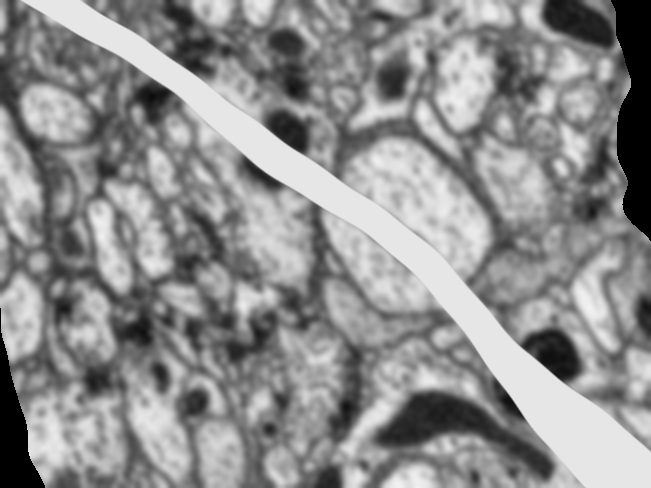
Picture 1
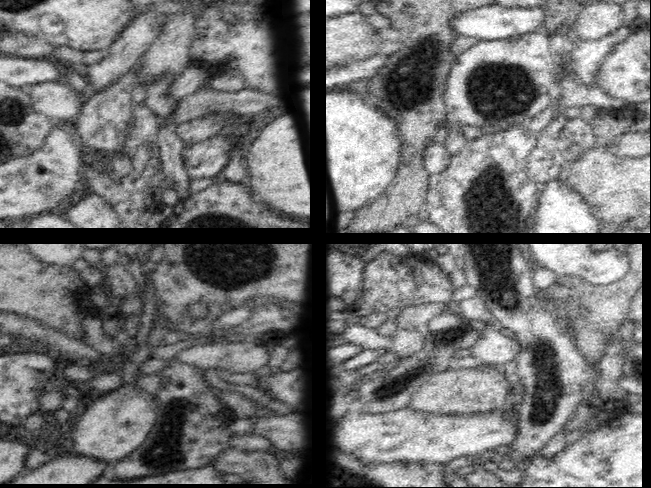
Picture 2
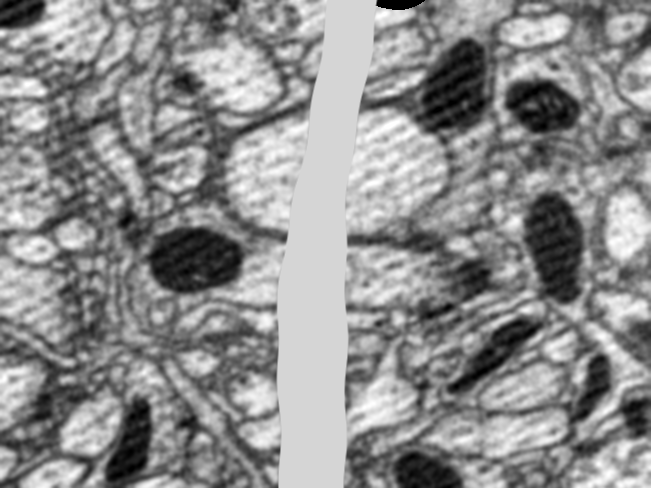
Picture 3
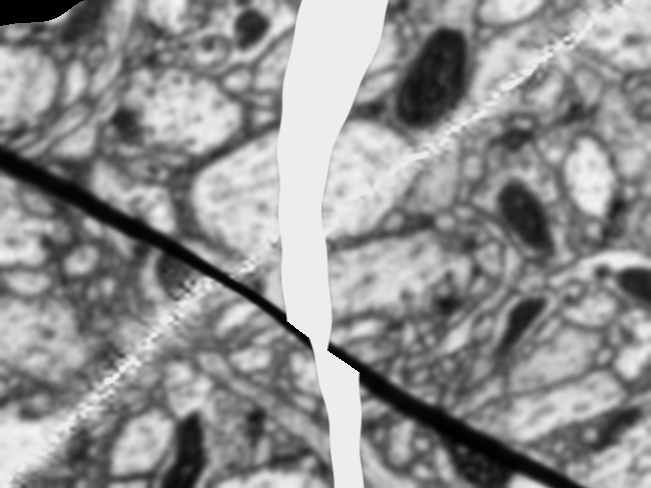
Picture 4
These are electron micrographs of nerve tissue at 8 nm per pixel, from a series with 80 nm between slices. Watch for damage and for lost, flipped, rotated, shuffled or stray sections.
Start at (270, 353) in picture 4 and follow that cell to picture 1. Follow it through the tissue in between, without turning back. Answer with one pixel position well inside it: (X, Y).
(164, 179)

